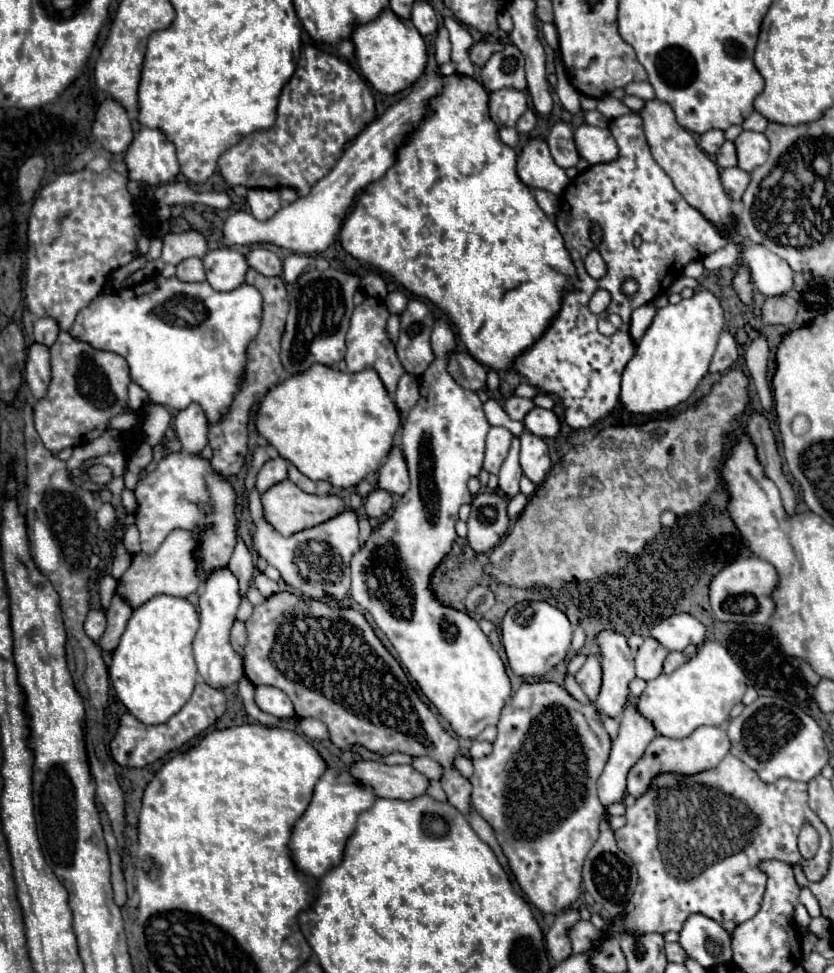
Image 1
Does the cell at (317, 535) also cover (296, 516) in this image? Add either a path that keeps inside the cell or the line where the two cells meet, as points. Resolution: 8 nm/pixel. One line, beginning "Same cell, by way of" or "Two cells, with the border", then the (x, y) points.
Two cells, with the border (270, 524), (282, 536), (288, 537), (296, 532), (300, 532), (300, 530), (327, 522), (330, 518), (335, 518), (336, 515)

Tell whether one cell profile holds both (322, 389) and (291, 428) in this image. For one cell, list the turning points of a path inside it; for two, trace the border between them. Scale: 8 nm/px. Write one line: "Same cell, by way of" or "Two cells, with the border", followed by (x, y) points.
Same cell, by way of (303, 412)

